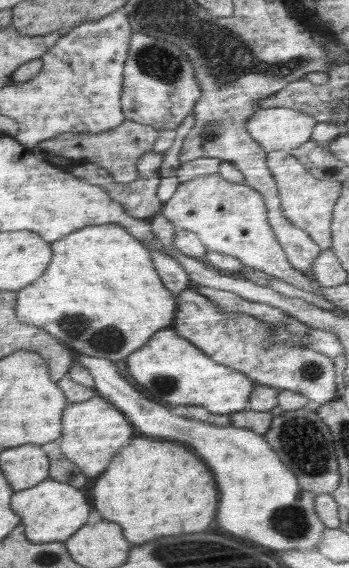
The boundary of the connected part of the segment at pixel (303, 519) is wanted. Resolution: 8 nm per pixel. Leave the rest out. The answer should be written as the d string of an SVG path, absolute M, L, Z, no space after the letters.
M79 353L75 362L88 368L97 394L130 419L137 435L164 436L170 440L176 438L178 442L190 444L206 460L222 492L216 520L224 530L238 536L248 536L272 550L316 551L326 532L326 525L314 512L314 502L300 500L303 490L296 475L280 462L276 452L268 446L261 434L234 425L214 426L170 414L171 411L166 407L148 400L138 387L130 384L120 374L118 366L108 359Z

